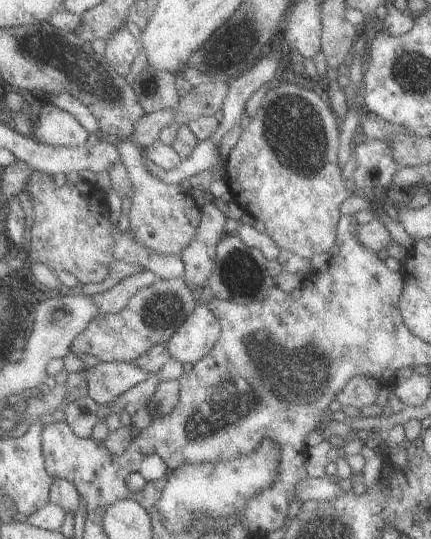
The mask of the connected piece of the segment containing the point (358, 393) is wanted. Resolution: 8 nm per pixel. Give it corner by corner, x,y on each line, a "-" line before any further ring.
354,376
338,392
335,400
342,406
354,406
356,409
373,406
378,399
382,385
370,376

